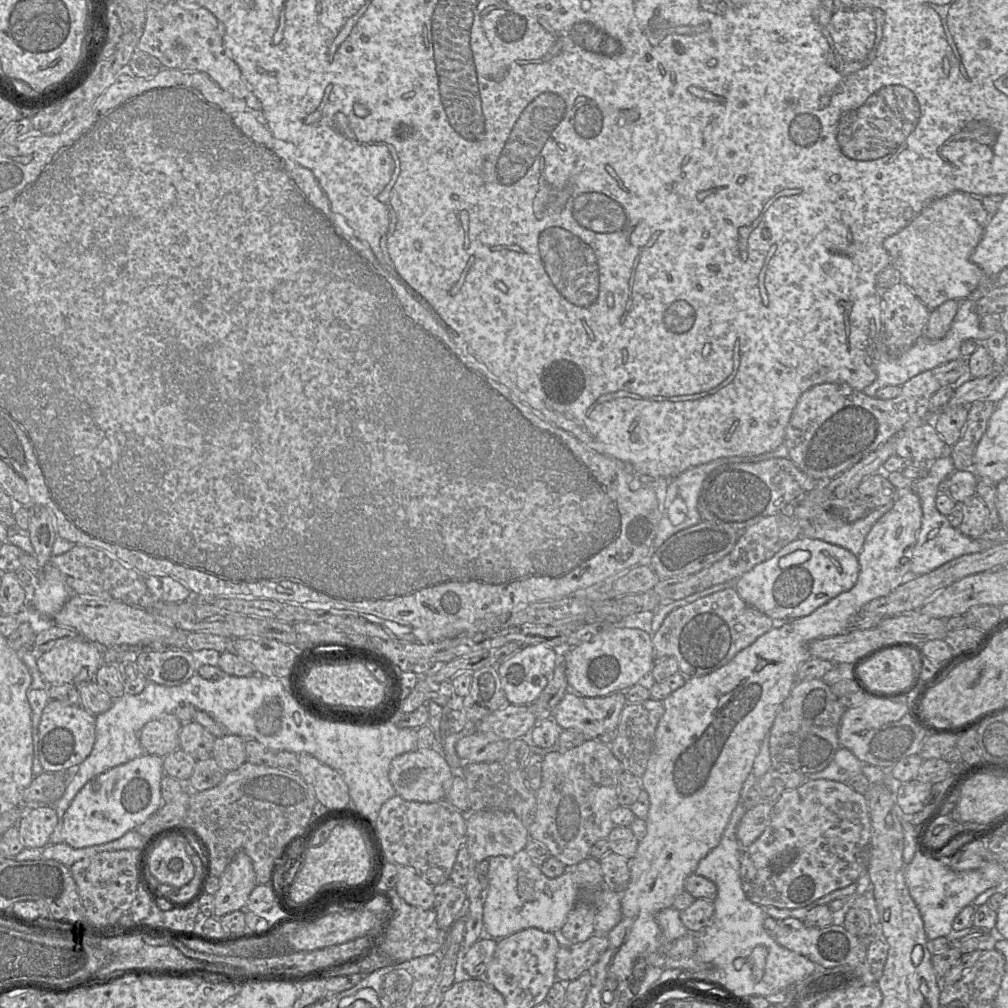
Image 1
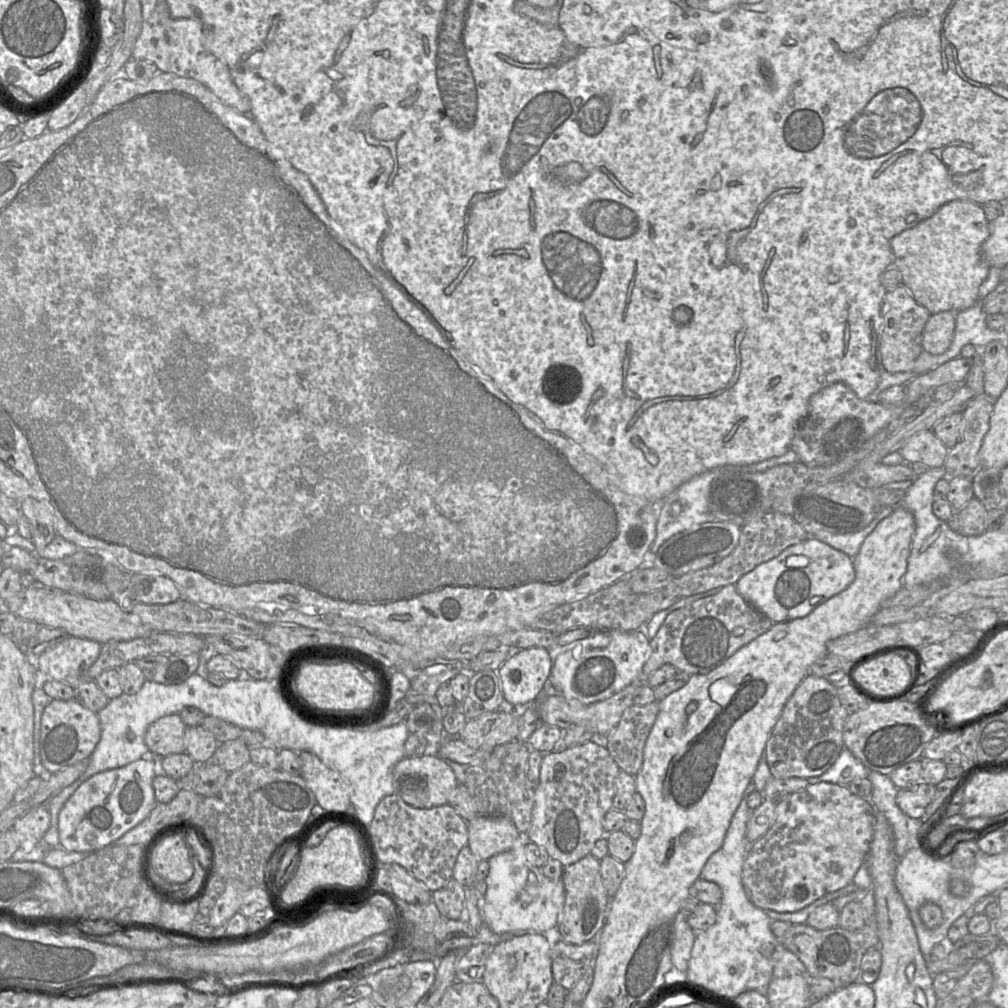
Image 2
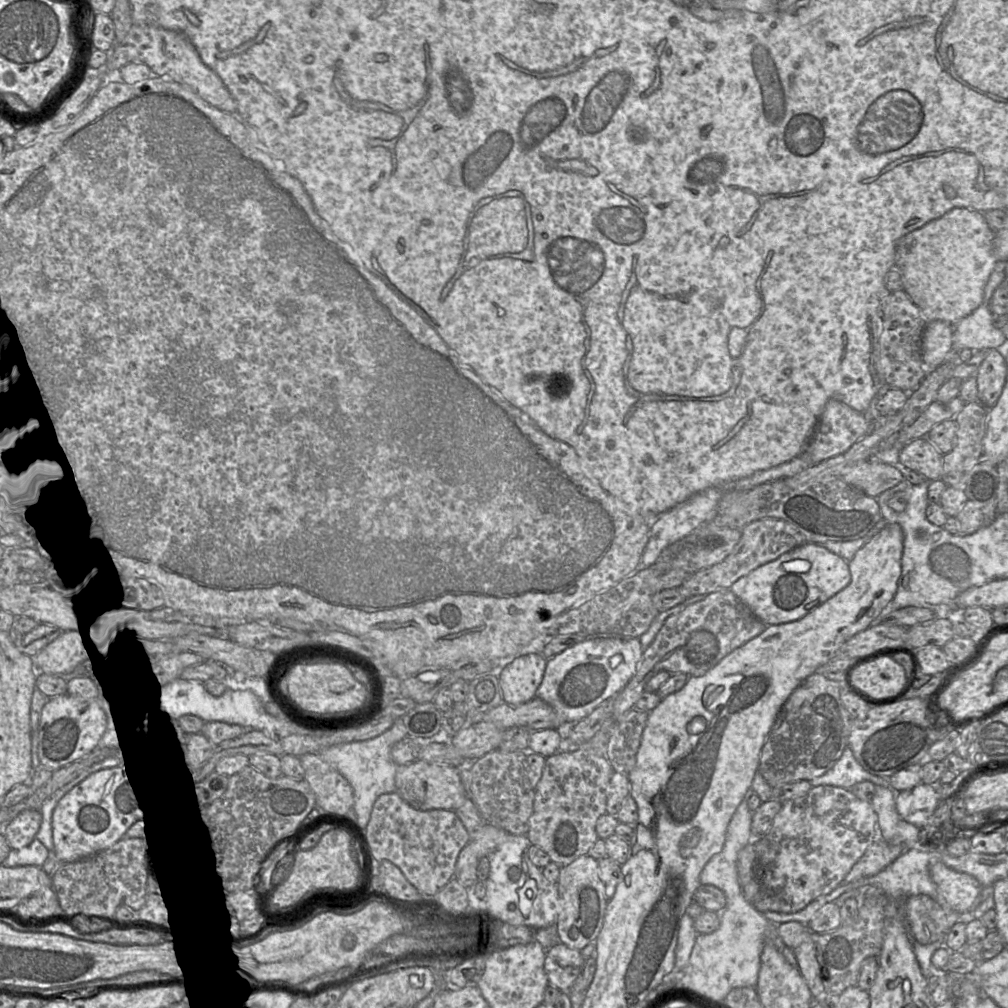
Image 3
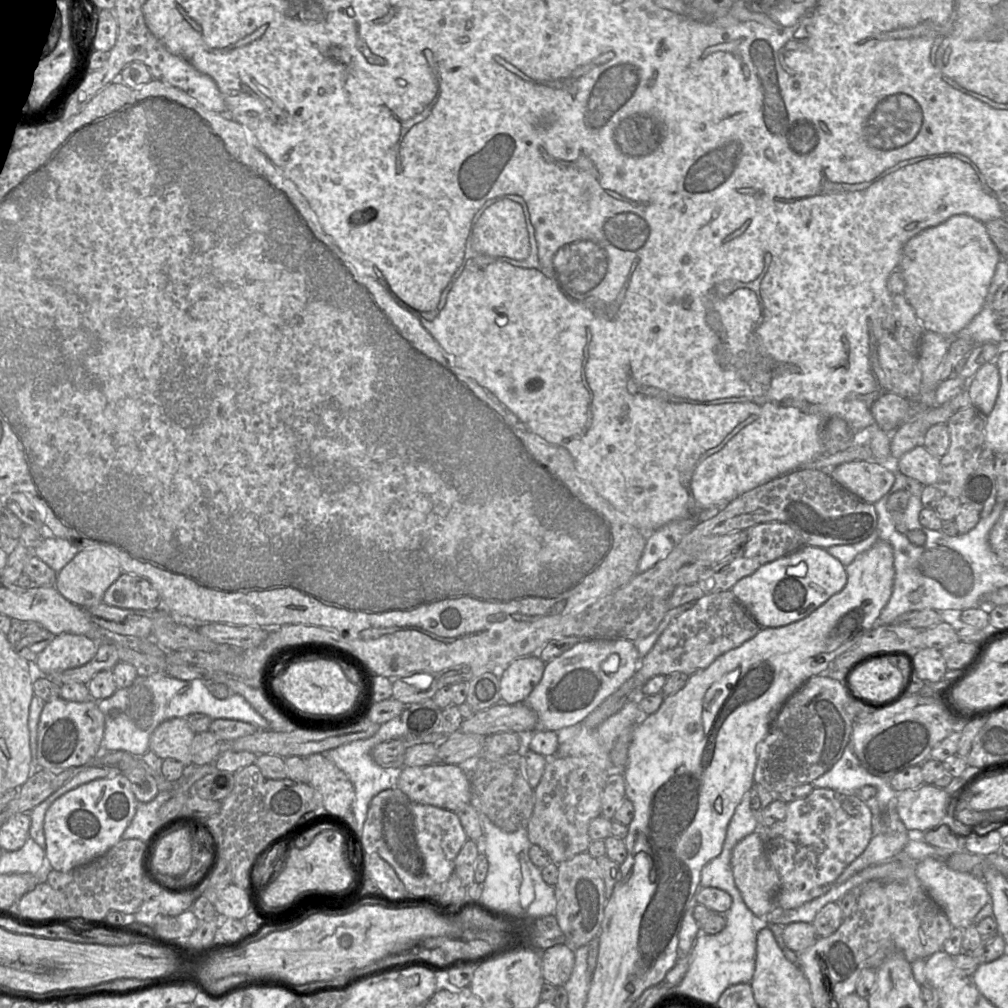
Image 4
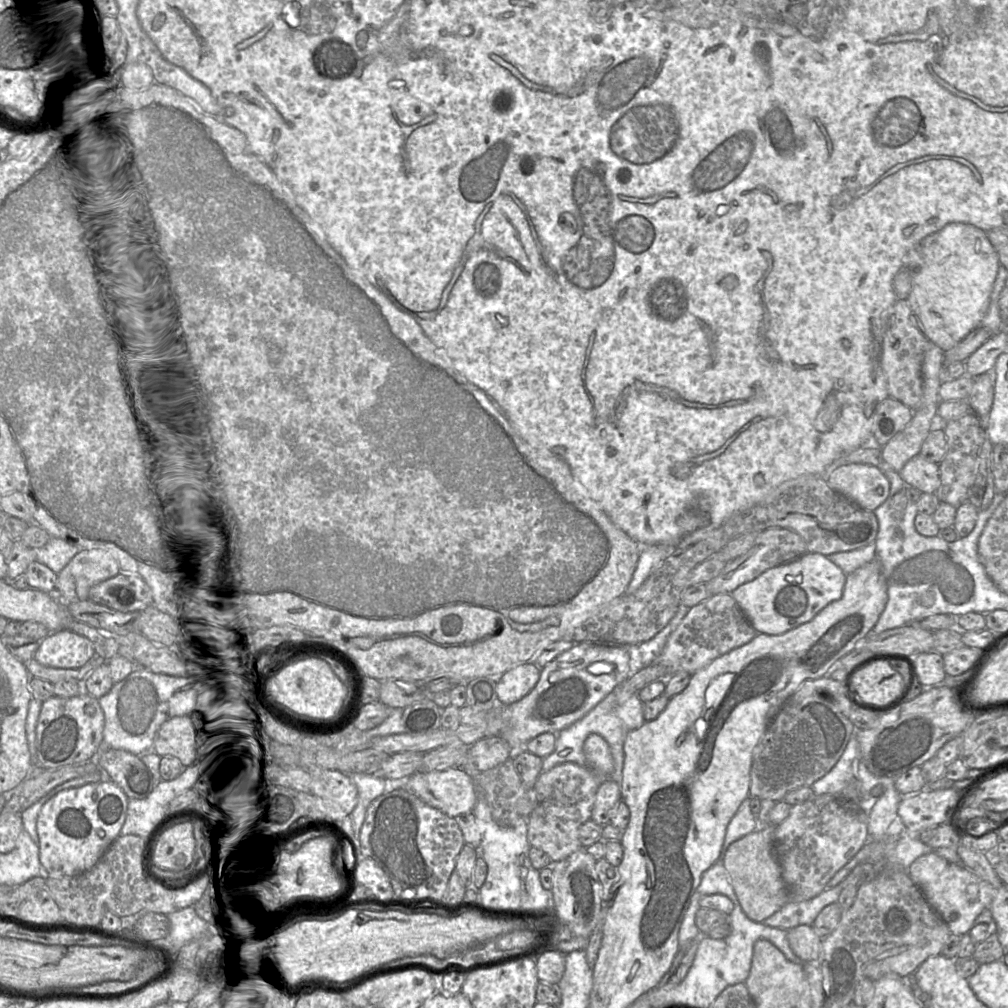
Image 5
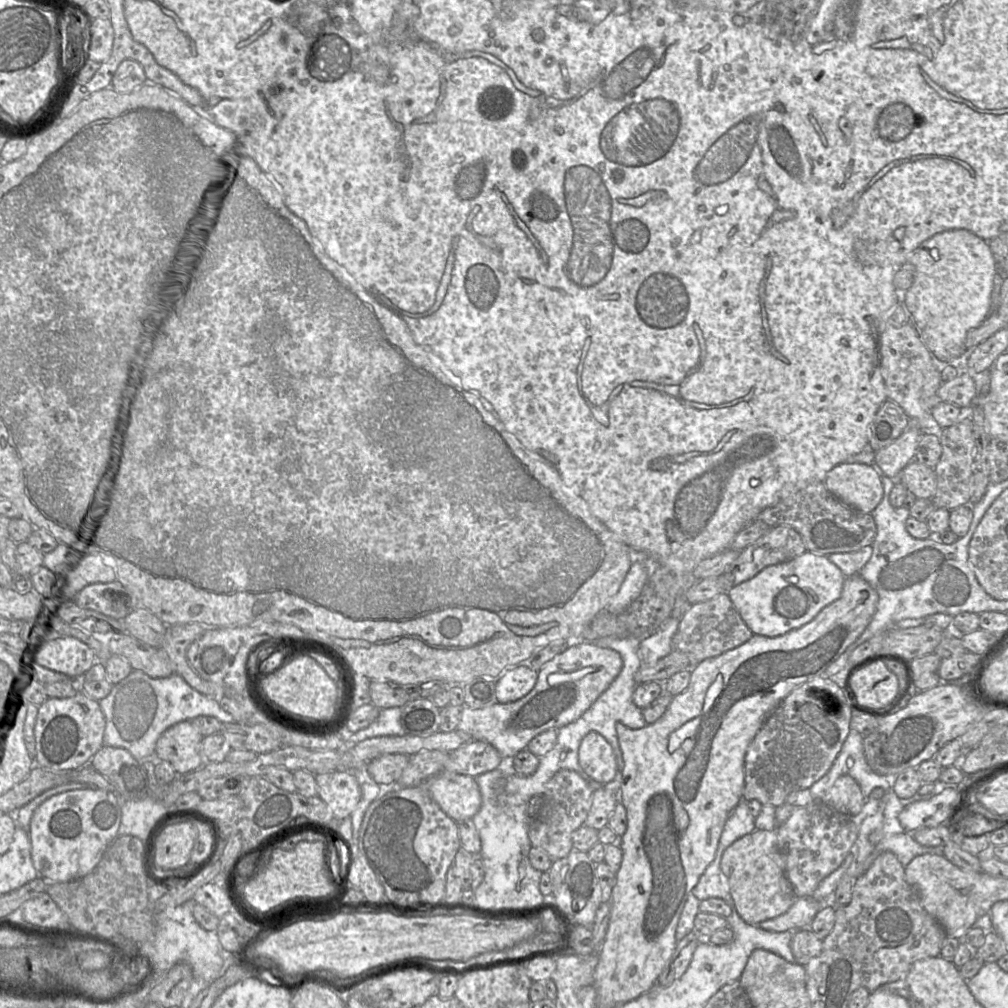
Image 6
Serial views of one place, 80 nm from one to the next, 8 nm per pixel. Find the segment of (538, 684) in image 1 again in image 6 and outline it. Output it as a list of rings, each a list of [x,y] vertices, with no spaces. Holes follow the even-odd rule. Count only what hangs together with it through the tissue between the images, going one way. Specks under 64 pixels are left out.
[[[525,666],[508,668],[496,681],[497,702],[507,704],[525,697],[534,688],[538,672]]]

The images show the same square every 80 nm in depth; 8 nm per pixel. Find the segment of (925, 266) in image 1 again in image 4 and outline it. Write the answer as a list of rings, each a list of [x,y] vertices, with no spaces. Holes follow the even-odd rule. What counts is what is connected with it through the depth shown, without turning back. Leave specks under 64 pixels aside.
[[[965,214],[952,216],[911,238],[903,248],[898,267],[906,283],[903,294],[923,329],[954,338],[982,310],[1001,259],[985,224]]]

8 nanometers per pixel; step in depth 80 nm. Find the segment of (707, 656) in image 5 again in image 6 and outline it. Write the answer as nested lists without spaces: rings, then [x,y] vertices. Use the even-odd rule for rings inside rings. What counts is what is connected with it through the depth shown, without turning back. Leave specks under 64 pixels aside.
[[[728,593],[688,607],[672,639],[673,651],[685,653],[696,664],[747,642],[754,634],[741,618]]]

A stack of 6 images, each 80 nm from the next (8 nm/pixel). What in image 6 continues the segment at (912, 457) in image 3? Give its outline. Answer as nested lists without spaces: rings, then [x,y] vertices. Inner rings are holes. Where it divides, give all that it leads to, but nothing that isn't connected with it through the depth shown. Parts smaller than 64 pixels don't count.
[[[912,460],[905,466],[897,480],[900,480],[905,488],[913,493],[917,499],[931,499],[936,491],[934,469],[916,460]]]

